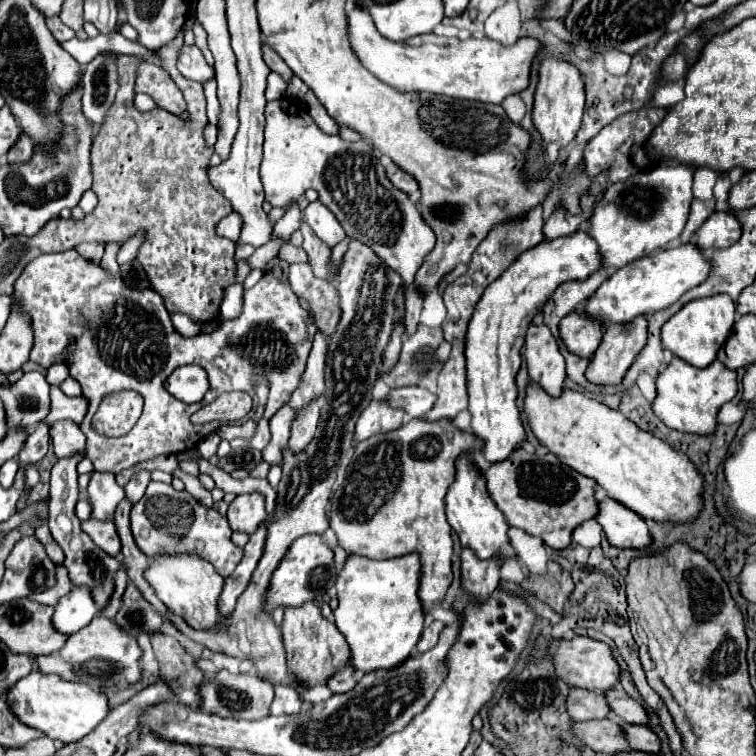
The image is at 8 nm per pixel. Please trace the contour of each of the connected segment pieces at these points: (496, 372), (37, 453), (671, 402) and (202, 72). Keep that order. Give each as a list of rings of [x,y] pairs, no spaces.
[[[580,230],[572,236],[544,240],[520,254],[518,260],[484,290],[484,296],[476,304],[476,312],[466,334],[466,370],[470,394],[468,410],[472,414],[472,430],[478,440],[484,442],[480,452],[490,464],[508,460],[526,442],[520,410],[516,406],[516,374],[520,370],[520,348],[524,346],[530,322],[558,284],[568,280],[584,280],[598,268],[598,246],[586,232]]]
[[[40,422],[30,430],[26,446],[22,448],[18,460],[24,466],[26,464],[36,464],[46,456],[48,448],[50,448],[50,432],[48,432],[48,426],[44,422]]]
[[[674,358],[666,370],[656,378],[658,396],[652,404],[656,416],[680,432],[696,432],[696,436],[712,436],[718,426],[718,410],[738,394],[738,376],[728,370],[720,360],[714,360],[708,368],[694,368],[684,360]]]
[[[182,46],[178,56],[178,70],[184,78],[200,84],[214,78],[214,68],[206,64],[202,52],[196,46]]]

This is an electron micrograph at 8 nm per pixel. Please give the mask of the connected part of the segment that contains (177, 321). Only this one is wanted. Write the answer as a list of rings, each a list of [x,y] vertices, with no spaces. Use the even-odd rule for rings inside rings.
[[[172,314],[172,324],[174,324],[176,332],[180,332],[180,336],[200,334],[200,326],[194,320],[190,320],[186,314]]]

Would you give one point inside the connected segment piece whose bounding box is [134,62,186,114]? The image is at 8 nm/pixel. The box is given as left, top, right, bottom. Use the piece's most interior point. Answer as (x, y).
(151, 80)

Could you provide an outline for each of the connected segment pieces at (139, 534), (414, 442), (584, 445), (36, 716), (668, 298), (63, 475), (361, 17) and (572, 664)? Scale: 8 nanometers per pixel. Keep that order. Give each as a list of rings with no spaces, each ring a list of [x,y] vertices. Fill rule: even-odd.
[[[152,480],[144,498],[132,506],[130,522],[134,540],[148,558],[160,556],[160,552],[192,552],[192,556],[208,560],[224,578],[228,578],[242,560],[242,548],[230,540],[232,528],[228,520],[214,508],[196,502],[188,492],[176,492],[170,484]]]
[[[410,420],[396,432],[386,432],[372,436],[356,446],[350,466],[346,468],[346,478],[336,486],[332,508],[330,508],[330,528],[336,532],[338,546],[348,554],[358,554],[370,560],[388,560],[406,556],[412,552],[420,554],[420,602],[424,614],[434,608],[434,602],[442,602],[448,586],[452,584],[452,528],[444,514],[444,496],[448,486],[454,482],[454,462],[466,450],[476,446],[476,436],[466,434],[450,424],[450,420],[426,422]]]
[[[530,382],[524,410],[542,446],[554,452],[560,462],[596,480],[612,500],[620,500],[644,520],[680,524],[680,520],[692,520],[704,508],[704,476],[696,472],[696,466],[672,446],[636,428],[620,412],[598,400],[568,388],[560,398],[550,398],[540,386]]]
[[[33,658],[31,663],[30,674],[24,676],[24,680],[18,680],[6,694],[6,702],[20,722],[44,732],[52,740],[70,744],[84,738],[106,718],[108,702],[102,692],[96,692],[86,684],[60,680],[60,676],[42,674]]]
[[[682,244],[672,250],[642,256],[640,260],[632,260],[632,264],[626,264],[624,268],[610,274],[600,284],[600,288],[586,300],[584,312],[588,318],[598,320],[602,324],[628,324],[640,314],[650,314],[668,308],[684,292],[704,282],[708,272],[710,262],[694,244]]]
[[[82,456],[74,458],[62,458],[54,464],[52,476],[50,476],[50,532],[54,540],[62,546],[64,550],[64,566],[68,568],[70,580],[74,586],[86,586],[92,592],[92,598],[98,606],[98,610],[104,610],[114,594],[114,572],[120,568],[120,560],[108,556],[96,544],[92,544],[90,536],[80,528],[80,520],[74,514],[74,506],[78,500],[78,472],[76,464],[82,460]]]
[[[352,8],[348,14],[350,44],[360,62],[382,82],[402,90],[426,90],[432,94],[446,94],[462,100],[476,100],[486,104],[502,104],[512,92],[522,92],[530,84],[530,68],[536,54],[542,50],[542,42],[536,38],[520,38],[512,46],[496,44],[490,38],[444,38],[436,34],[414,36],[406,42],[390,42],[372,24],[372,18],[362,8]]]
[[[576,636],[574,640],[556,640],[548,648],[548,656],[552,656],[556,662],[558,678],[562,678],[566,684],[572,684],[574,688],[608,692],[608,688],[614,688],[620,682],[620,668],[612,656],[610,646],[604,642],[592,640],[588,636]],[[578,684],[598,684],[598,686],[578,686]]]

